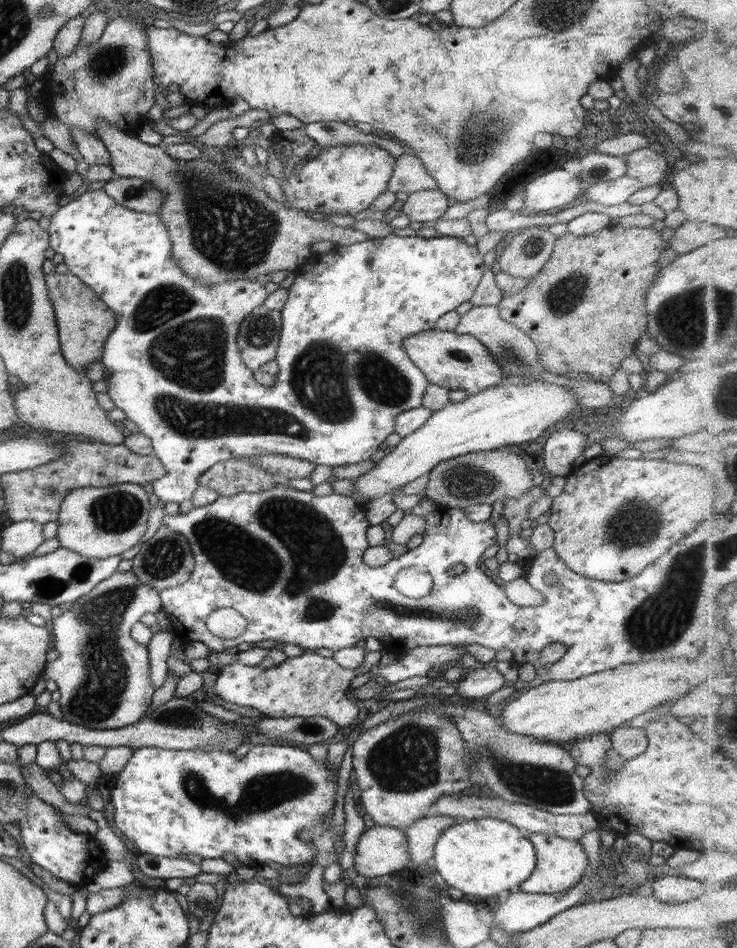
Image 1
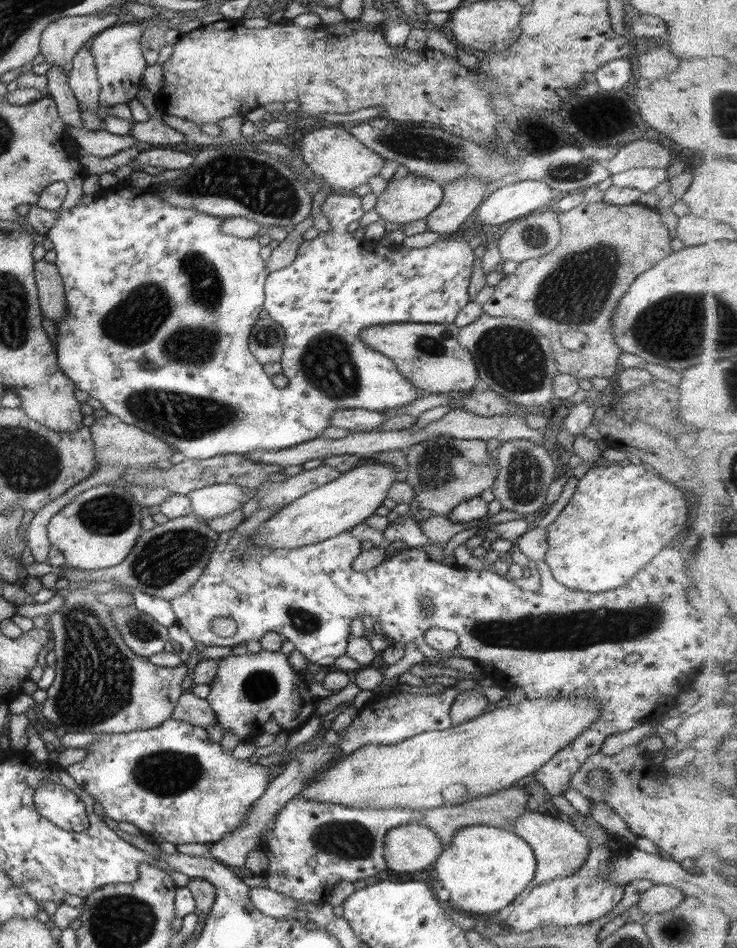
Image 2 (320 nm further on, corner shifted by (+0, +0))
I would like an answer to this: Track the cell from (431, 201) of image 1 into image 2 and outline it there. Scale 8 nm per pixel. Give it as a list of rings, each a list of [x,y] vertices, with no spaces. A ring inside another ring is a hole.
[[[409,172],[400,179],[390,179],[386,185],[373,210],[383,220],[395,224],[425,219],[443,197],[440,183]]]

